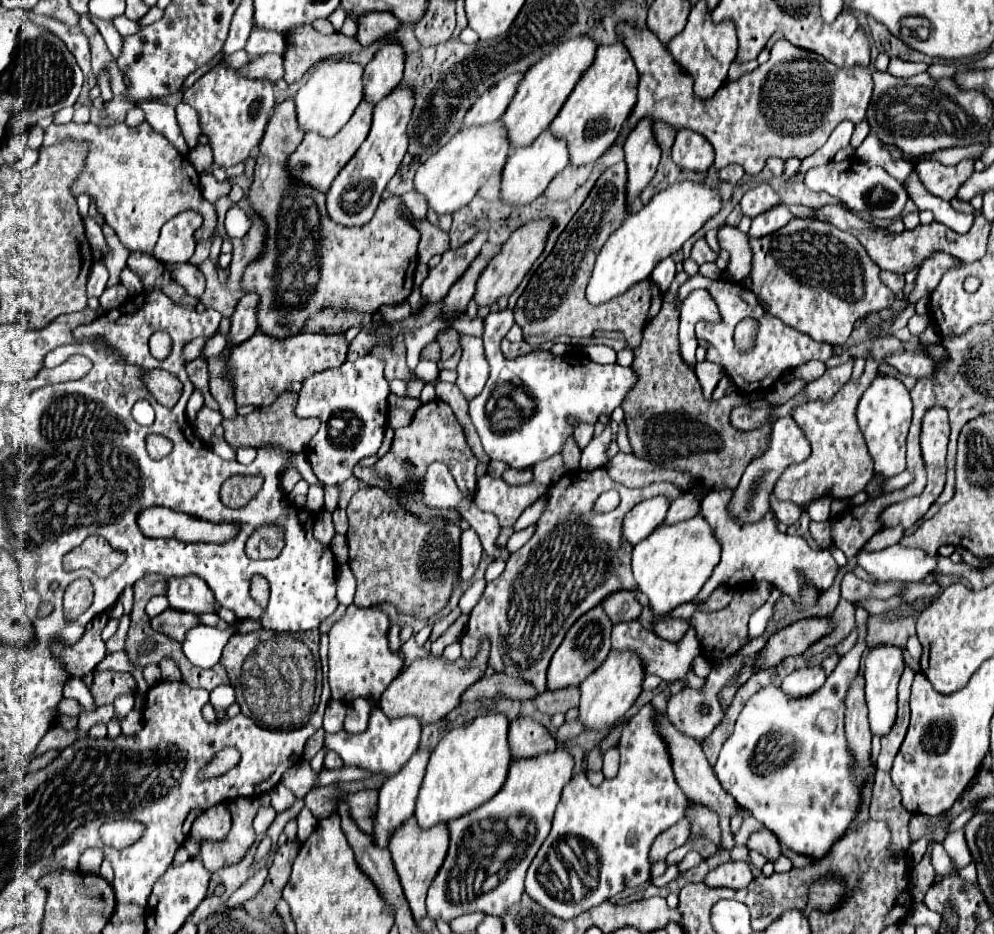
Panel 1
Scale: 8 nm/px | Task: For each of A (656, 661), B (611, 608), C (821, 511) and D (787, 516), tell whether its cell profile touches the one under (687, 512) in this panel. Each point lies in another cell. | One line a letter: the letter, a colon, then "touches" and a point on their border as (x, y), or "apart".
A: apart
B: apart
C: apart
D: apart

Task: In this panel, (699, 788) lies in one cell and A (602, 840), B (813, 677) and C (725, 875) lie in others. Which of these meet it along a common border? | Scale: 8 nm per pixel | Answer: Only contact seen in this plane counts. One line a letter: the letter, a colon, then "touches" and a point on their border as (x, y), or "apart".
A: touches (670, 760)
B: apart
C: apart

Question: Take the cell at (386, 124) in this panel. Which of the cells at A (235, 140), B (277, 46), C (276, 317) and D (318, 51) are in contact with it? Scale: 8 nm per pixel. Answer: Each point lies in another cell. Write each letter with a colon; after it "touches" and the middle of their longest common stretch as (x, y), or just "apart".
A: apart
B: apart
C: touches (344, 225)
D: apart

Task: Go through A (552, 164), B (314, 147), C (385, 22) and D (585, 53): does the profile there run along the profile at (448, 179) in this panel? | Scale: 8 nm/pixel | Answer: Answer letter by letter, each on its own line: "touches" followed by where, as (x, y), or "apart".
A: touches (506, 160)
B: apart
C: apart
D: touches (506, 132)

